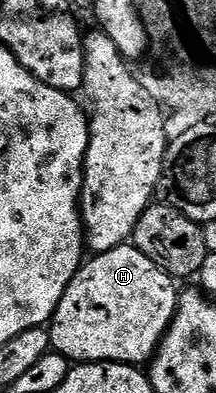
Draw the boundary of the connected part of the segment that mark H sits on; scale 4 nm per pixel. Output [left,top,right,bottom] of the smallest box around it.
[50,243,176,367]

